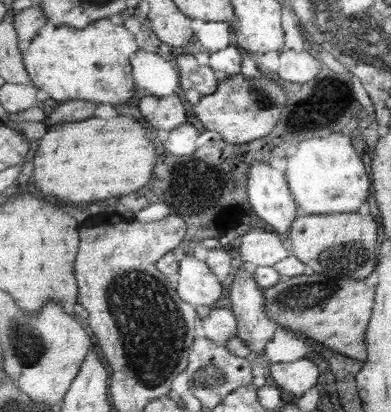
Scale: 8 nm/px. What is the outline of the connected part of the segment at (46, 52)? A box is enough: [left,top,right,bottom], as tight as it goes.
[23,19,138,105]

